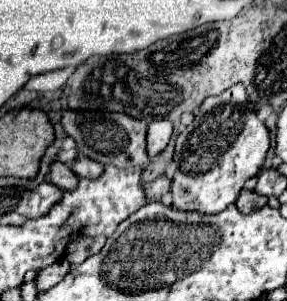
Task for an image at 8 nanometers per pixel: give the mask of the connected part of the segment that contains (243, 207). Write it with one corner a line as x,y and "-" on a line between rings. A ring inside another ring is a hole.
243,189
243,191
239,193
239,199
237,199
237,209
239,209
241,213
251,213
251,211
263,207
265,203
267,203
267,197
263,197
263,195
255,193
255,191

